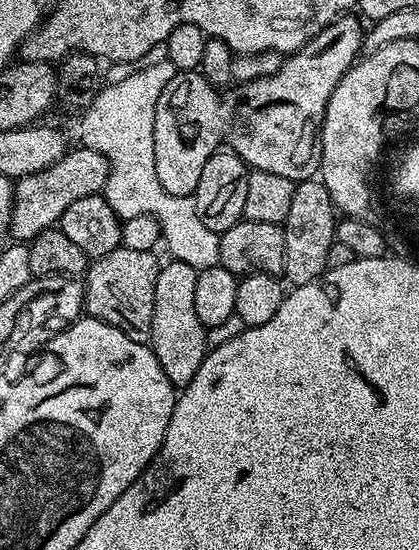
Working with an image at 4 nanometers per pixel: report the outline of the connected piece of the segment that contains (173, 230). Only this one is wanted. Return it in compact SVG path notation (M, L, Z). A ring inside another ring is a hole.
M171 61L152 62L135 68L126 79L99 88L94 102L81 114L78 137L81 148L91 149L110 162L110 174L106 180L106 202L119 219L144 215L155 217L162 228L162 241L169 256L183 261L193 269L207 269L218 264L219 234L208 231L194 210L194 202L188 197L168 195L156 179L156 155L154 154L154 124L156 103L164 87L175 75Z

